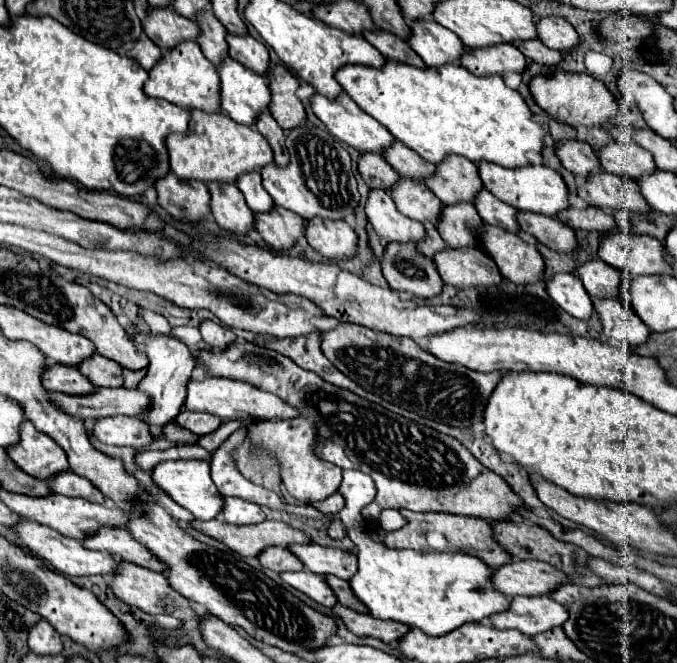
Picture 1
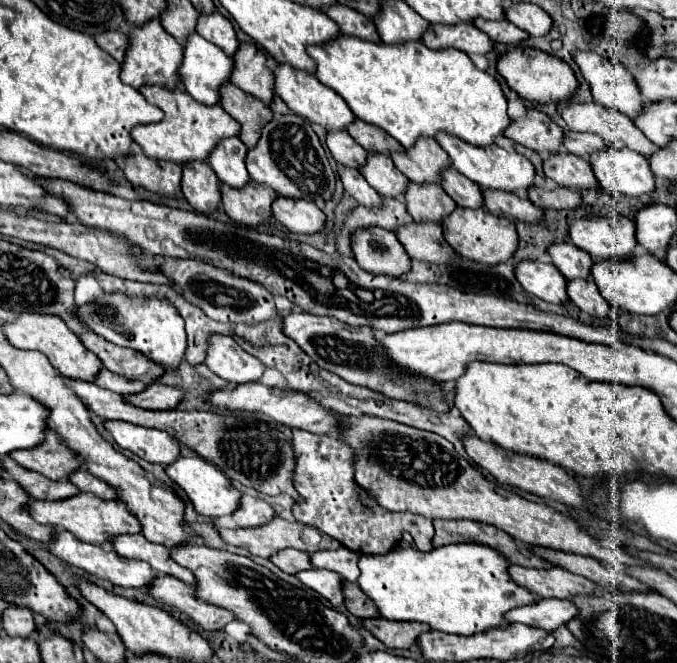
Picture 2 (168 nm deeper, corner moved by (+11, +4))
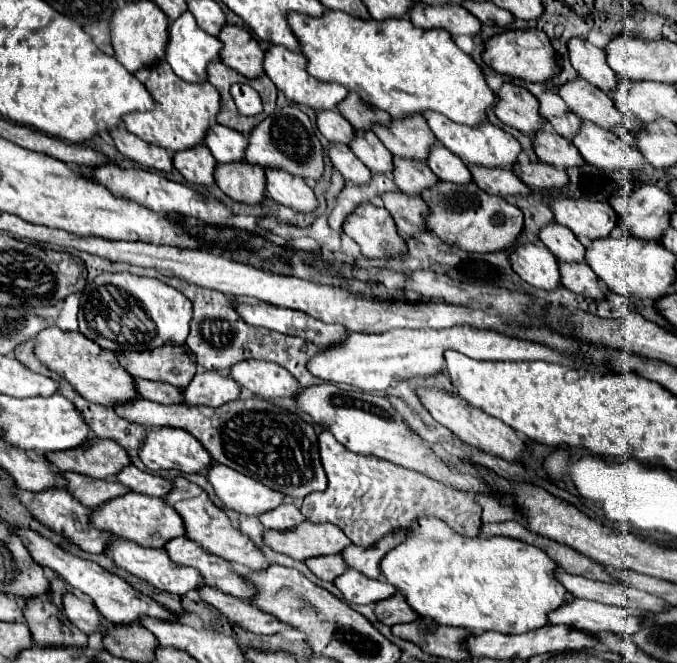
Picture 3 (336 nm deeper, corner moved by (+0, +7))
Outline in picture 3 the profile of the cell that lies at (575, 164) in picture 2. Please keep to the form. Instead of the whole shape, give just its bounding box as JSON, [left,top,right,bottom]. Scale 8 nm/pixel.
[532,131,584,169]

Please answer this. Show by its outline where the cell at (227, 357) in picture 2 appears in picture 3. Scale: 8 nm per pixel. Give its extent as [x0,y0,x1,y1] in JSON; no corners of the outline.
[230,359,302,399]

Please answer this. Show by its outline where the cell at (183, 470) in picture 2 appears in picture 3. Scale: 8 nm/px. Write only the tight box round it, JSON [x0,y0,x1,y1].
[208,463,286,515]

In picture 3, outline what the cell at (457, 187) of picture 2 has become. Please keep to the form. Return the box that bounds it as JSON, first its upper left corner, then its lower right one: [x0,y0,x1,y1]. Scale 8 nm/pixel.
[426,145,472,183]

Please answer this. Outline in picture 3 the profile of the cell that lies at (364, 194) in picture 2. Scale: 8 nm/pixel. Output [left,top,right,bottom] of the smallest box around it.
[328,143,372,183]

